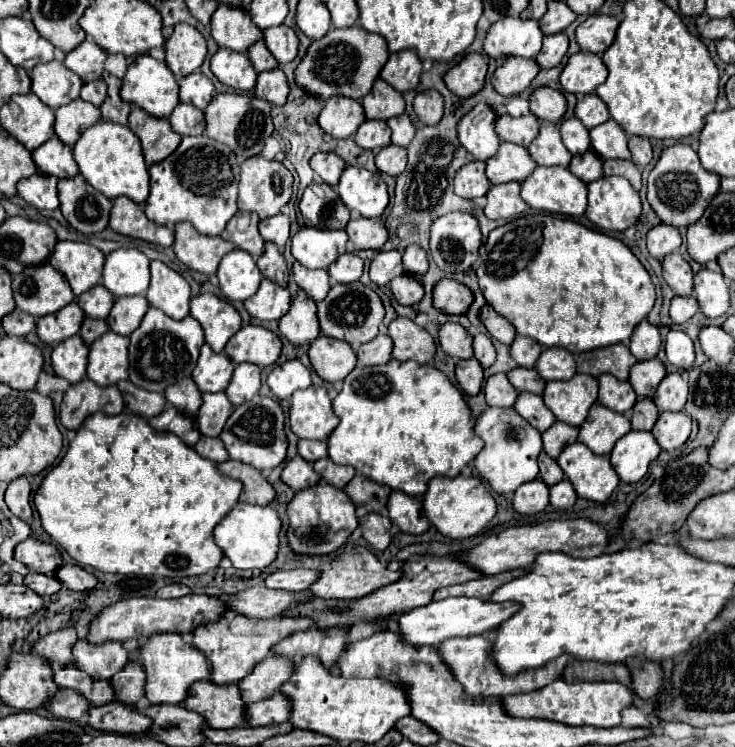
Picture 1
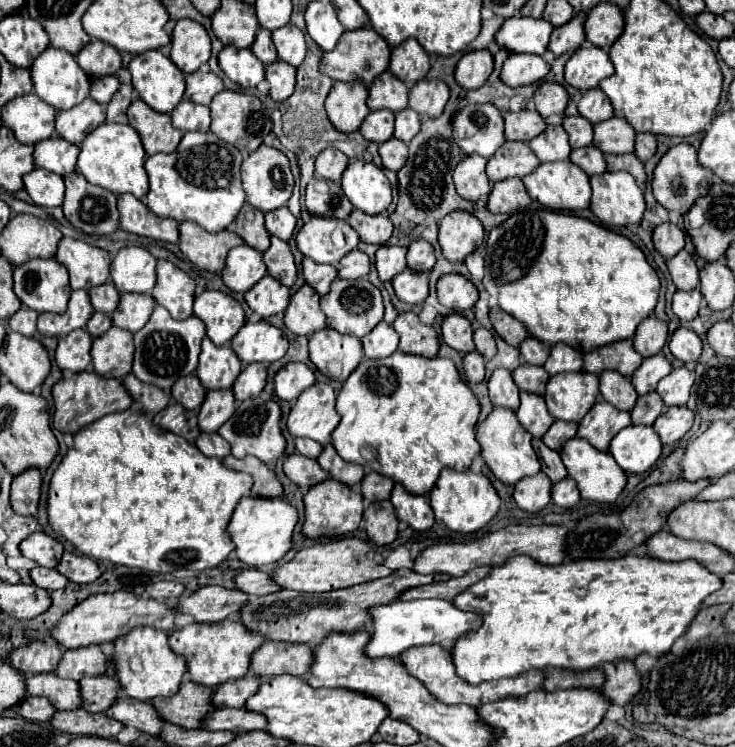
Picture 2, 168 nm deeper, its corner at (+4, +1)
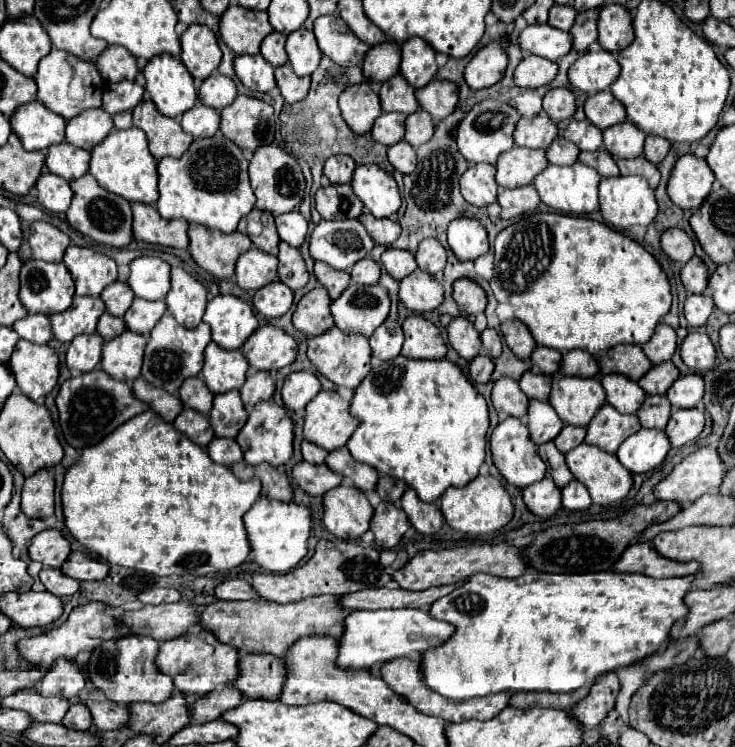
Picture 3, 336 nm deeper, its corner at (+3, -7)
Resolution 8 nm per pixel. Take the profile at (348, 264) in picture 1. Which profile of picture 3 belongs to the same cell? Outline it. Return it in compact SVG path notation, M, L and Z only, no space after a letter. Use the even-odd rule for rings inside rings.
M365 257L363 261L355 263L351 271L351 281L357 285L375 285L379 281L379 275L381 275L379 263L375 263L371 257Z

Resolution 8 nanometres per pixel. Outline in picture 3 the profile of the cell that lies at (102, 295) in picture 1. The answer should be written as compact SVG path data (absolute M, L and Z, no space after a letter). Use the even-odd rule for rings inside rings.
M115 281L101 293L101 297L107 305L107 313L111 313L115 317L123 317L127 313L127 309L131 307L135 295L127 283Z

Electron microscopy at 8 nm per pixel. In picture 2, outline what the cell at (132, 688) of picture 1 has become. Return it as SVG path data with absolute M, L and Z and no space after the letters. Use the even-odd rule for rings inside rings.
M86 677L80 681L82 687L82 697L84 697L84 709L92 713L102 713L108 711L120 697L120 681L116 677Z

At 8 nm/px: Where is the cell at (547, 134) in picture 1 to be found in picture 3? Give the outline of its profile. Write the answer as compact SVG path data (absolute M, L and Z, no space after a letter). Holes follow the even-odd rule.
M557 137L555 143L551 143L551 147L547 149L547 159L553 165L571 165L577 161L579 153L581 151L579 151L579 147L575 147L575 143L571 143L563 137Z

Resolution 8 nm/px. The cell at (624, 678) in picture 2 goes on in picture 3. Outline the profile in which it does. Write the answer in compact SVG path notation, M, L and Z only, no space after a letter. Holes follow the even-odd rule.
M611 671L607 675L601 675L589 689L589 695L581 699L569 715L581 725L581 727L595 727L599 725L607 713L615 707L615 699L619 693L619 679Z

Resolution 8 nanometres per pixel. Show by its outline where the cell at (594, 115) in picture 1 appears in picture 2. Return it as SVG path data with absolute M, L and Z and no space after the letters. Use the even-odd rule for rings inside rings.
M590 89L582 95L580 103L578 103L578 113L588 119L592 125L600 123L600 121L606 121L608 117L612 117L612 107L610 107L610 101L606 99L606 95L598 89Z

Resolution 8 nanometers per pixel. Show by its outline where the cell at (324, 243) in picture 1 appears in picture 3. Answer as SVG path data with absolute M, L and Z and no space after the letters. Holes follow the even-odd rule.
M359 219L319 221L309 241L309 253L315 261L325 261L331 263L331 267L347 271L375 247L375 241Z

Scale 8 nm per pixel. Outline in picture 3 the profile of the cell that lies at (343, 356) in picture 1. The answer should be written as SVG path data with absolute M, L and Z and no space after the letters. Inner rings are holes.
M333 327L317 337L311 337L307 343L309 343L307 357L317 367L317 371L335 385L355 389L371 369L371 345L369 339L363 335L351 335L351 333L347 335L339 327Z

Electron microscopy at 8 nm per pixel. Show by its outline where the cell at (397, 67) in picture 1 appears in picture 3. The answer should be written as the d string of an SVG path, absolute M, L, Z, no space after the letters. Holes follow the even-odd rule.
M411 37L403 43L403 59L401 59L401 75L413 87L425 87L437 73L435 49L419 37Z

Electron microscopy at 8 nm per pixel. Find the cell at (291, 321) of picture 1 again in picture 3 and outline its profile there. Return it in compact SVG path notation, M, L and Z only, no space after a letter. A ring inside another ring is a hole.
M317 285L297 303L297 309L293 313L293 325L299 331L303 331L307 337L315 337L331 329L335 323L329 305L331 305L331 297L327 289Z

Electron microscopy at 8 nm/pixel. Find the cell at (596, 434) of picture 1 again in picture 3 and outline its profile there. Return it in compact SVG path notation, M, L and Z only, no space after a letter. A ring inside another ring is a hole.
M605 403L587 425L585 443L597 445L607 453L615 453L619 445L639 429L641 429L641 423L637 415L623 415L609 403Z

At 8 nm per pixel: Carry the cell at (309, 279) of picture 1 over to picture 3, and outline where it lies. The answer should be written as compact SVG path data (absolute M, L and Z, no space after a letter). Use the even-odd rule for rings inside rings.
M321 261L315 263L315 277L323 287L327 287L327 291L331 293L331 299L337 299L351 283L351 273L349 271L333 269L331 265L321 263Z

